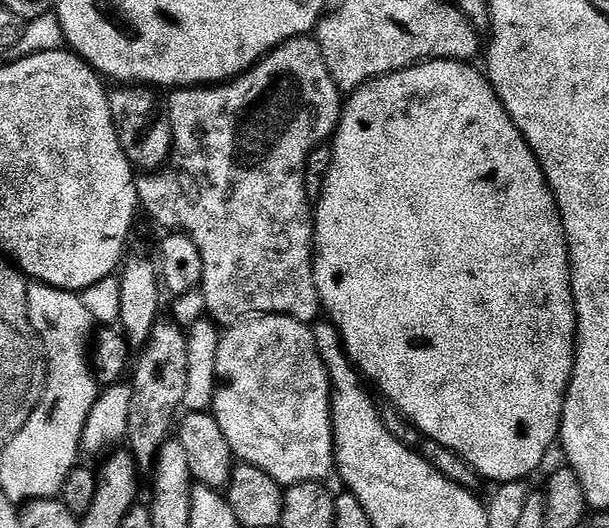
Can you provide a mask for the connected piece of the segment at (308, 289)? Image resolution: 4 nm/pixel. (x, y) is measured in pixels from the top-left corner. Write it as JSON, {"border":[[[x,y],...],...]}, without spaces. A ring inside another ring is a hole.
{"border":[[[305,35],[295,37],[286,43],[282,43],[277,49],[271,51],[260,60],[253,69],[247,69],[240,76],[232,78],[218,85],[209,85],[207,87],[193,87],[190,89],[177,89],[169,92],[166,97],[166,108],[168,110],[168,118],[170,119],[170,127],[172,128],[172,156],[170,163],[165,165],[163,169],[147,175],[140,175],[136,178],[136,200],[139,208],[144,209],[164,228],[164,231],[175,231],[177,233],[185,233],[190,239],[194,239],[194,247],[198,247],[198,251],[202,255],[202,283],[199,292],[204,293],[204,305],[208,308],[207,316],[215,321],[217,326],[227,327],[236,324],[237,321],[259,315],[262,313],[277,313],[278,315],[286,315],[290,319],[298,319],[305,323],[312,323],[317,320],[316,316],[321,316],[322,306],[320,296],[316,290],[316,280],[314,279],[314,271],[312,270],[312,262],[314,260],[314,209],[306,197],[306,187],[304,186],[304,172],[306,172],[306,163],[310,159],[310,155],[316,149],[316,146],[323,145],[335,134],[336,127],[340,123],[340,114],[342,112],[342,91],[334,83],[334,79],[330,75],[330,71],[326,67],[326,59],[322,59],[322,51],[318,47],[318,43],[311,36]]]}

